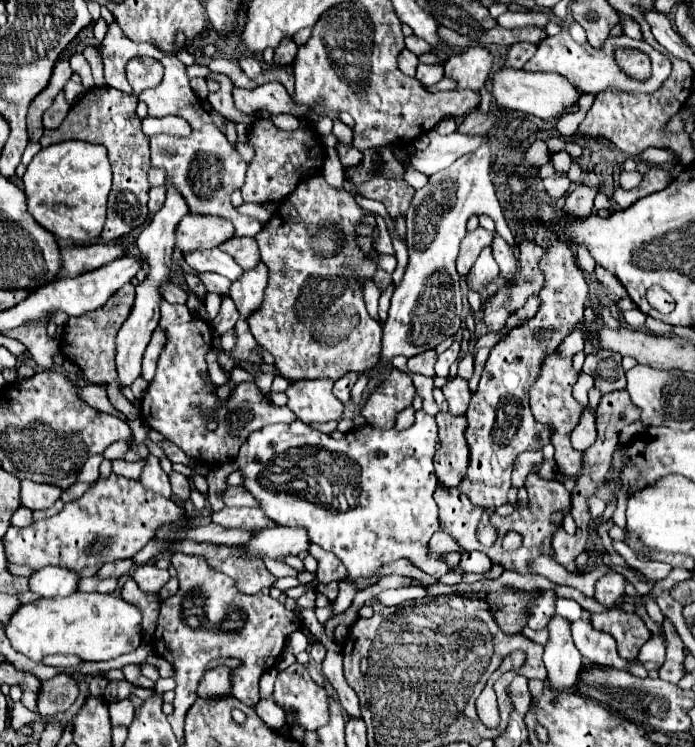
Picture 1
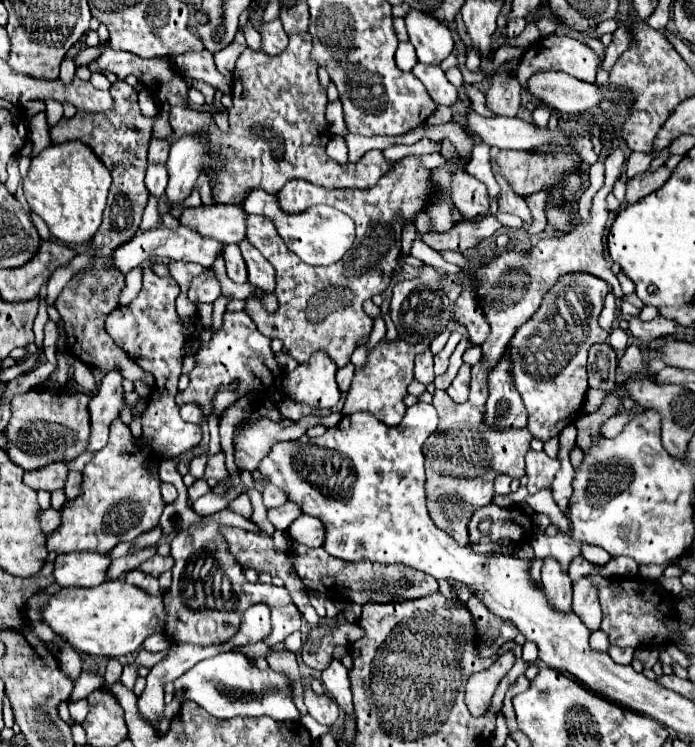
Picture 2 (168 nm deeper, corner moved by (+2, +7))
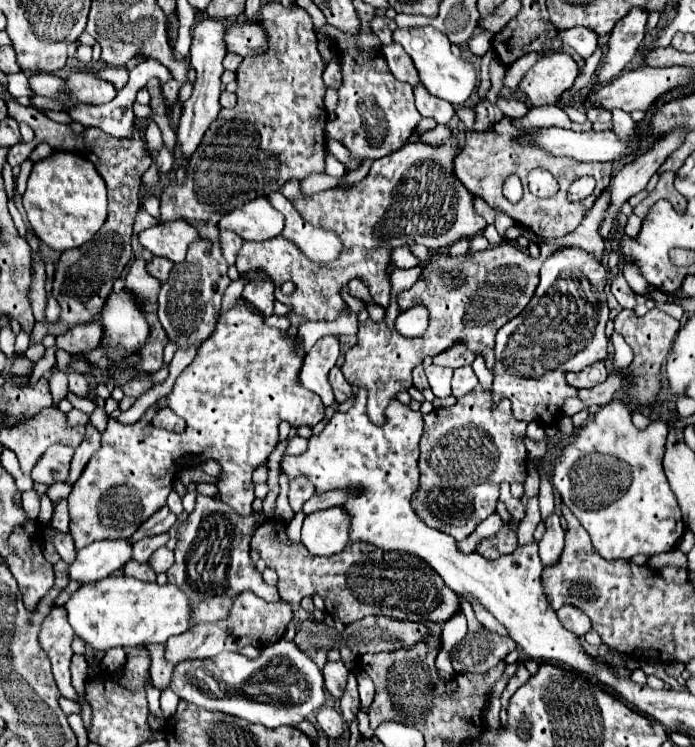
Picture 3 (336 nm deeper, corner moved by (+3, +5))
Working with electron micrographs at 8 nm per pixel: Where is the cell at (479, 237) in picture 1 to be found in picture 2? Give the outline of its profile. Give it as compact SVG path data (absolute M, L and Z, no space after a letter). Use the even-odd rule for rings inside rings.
M482 217L480 221L464 221L458 223L456 227L452 227L446 233L426 233L426 235L418 235L420 241L424 241L428 247L440 251L440 249L450 249L450 251L460 251L464 253L466 249L478 245L482 239L488 239L492 235L496 235L496 231L500 231L504 225L494 217Z

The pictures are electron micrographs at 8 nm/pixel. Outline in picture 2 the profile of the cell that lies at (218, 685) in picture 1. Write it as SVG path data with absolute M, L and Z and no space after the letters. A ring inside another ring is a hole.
M230 651L230 653L220 653L216 657L204 659L200 663L196 663L190 671L186 671L182 677L178 677L174 681L174 689L176 693L180 691L182 697L174 697L173 701L165 706L163 715L165 718L172 719L177 715L177 709L180 709L181 703L179 699L194 701L200 707L204 707L210 715L218 717L218 719L232 719L232 717L272 717L272 719L280 719L280 721L298 721L300 713L292 701L292 683L290 679L282 673L282 671L274 671L274 669L258 669L256 665L250 663L250 659L242 653L242 651Z

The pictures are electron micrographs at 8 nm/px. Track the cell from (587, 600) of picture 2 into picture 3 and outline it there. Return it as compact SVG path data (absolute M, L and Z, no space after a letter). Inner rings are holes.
M563 605L557 611L557 617L565 629L569 629L577 635L585 635L591 629L591 619L581 609L575 609L575 605Z

